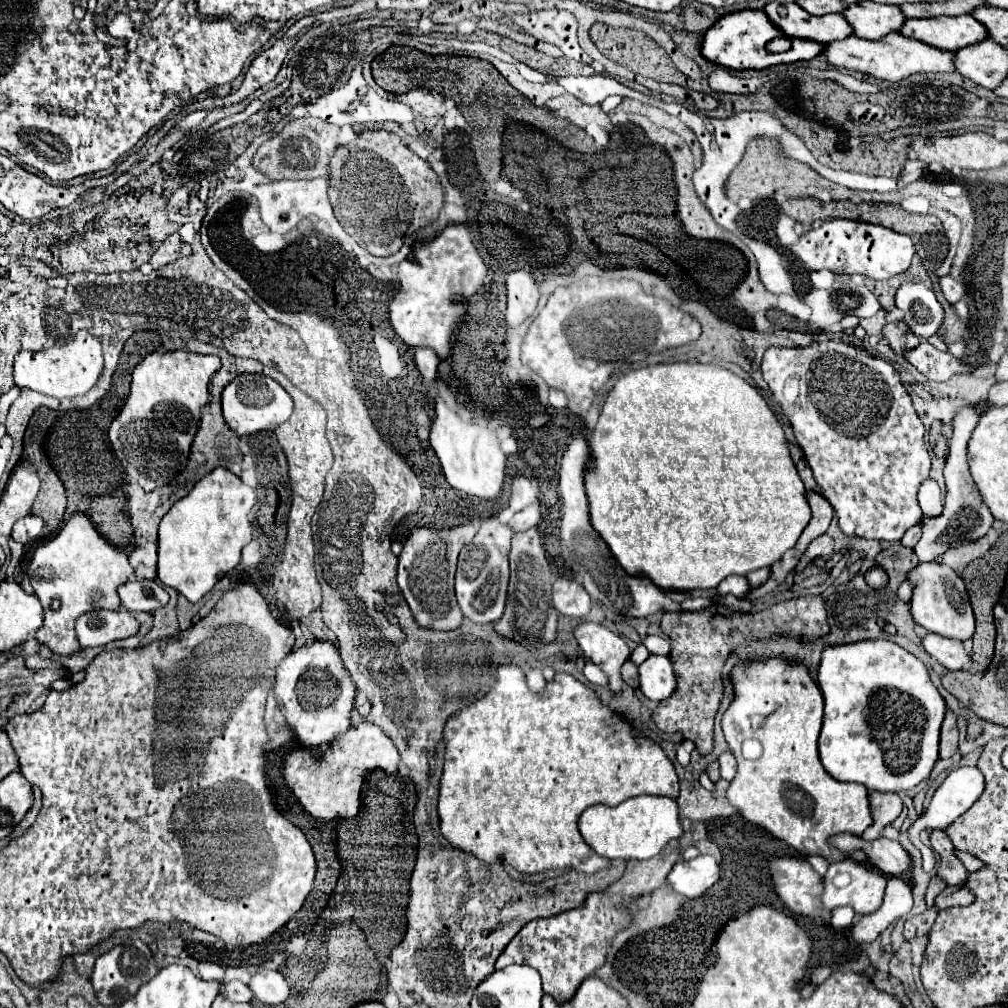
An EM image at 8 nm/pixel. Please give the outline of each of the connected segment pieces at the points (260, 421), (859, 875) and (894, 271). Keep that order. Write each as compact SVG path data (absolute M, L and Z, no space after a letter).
M238 375L222 391L222 411L228 427L238 435L252 435L258 431L272 431L284 423L292 413L292 397L270 377Z
M854 859L830 865L824 877L824 895L830 897L830 909L850 905L856 913L872 913L882 905L886 877Z
M832 219L824 221L820 227L804 233L790 251L804 263L806 269L820 271L828 269L834 273L846 275L866 275L870 279L890 279L904 273L910 267L912 257L916 255L914 243L902 233L894 233L886 227L858 223L852 219Z

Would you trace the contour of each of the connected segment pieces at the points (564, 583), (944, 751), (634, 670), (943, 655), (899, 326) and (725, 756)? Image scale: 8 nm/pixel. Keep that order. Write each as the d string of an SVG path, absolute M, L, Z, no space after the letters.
M556 579L552 585L552 603L560 615L584 619L590 613L590 595L586 589L570 579Z
M948 709L944 723L942 723L942 735L940 735L940 757L952 757L958 751L958 727L956 727L956 715Z
M626 661L622 667L622 679L632 689L638 689L638 665L634 661Z
M928 633L922 639L924 651L928 651L940 665L944 665L950 671L968 669L970 667L970 655L964 649L964 641L948 639L938 633Z
M898 321L898 323L888 323L884 327L884 337L888 339L890 347L896 351L896 353L906 353L910 349L914 349L916 345L920 345L920 337L914 335L910 331L910 327L906 327L904 321Z
M724 751L720 755L718 763L720 763L720 777L726 779L726 781L734 779L734 775L736 775L736 759L734 759L734 755L730 751Z

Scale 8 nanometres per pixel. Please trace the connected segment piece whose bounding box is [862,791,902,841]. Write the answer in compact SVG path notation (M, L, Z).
M870 791L868 801L870 801L870 811L872 811L874 823L870 825L870 829L866 829L862 833L862 837L866 841L872 841L872 839L880 837L880 831L900 815L902 801L896 793L880 793L880 791Z

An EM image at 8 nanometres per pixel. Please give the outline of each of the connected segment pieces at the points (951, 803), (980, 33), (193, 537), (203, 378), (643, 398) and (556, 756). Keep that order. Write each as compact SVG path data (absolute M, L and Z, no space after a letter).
M958 767L958 769L954 769L952 773L948 773L944 783L936 789L926 813L919 817L908 829L912 843L921 850L923 861L927 861L927 865L935 865L935 857L933 852L924 852L924 846L919 837L920 832L924 829L944 829L944 827L948 827L954 819L958 819L962 813L966 813L978 801L982 791L984 791L984 775L978 767Z
M970 15L938 17L938 19L908 19L900 33L952 53L956 53L962 47L984 41L988 37L986 27Z
M216 467L206 477L202 477L194 489L182 497L178 503L170 507L170 511L162 517L158 529L158 579L184 595L190 603L196 603L204 597L218 579L222 579L230 569L240 563L240 549L252 541L252 529L248 521L248 513L256 503L256 493L252 487L244 485L238 475L234 475L226 467Z
M168 351L168 353L150 353L132 373L132 389L130 389L130 395L126 399L126 405L122 407L120 415L112 421L110 429L108 429L108 439L112 443L112 449L116 453L116 457L122 461L124 465L124 471L128 477L136 479L136 483L144 489L144 491L154 491L158 487L164 487L168 485L176 475L180 475L188 463L188 453L190 453L190 445L192 445L192 439L198 431L198 421L200 421L200 409L208 403L208 383L210 383L210 377L218 371L220 367L220 359L216 355L198 355L198 353L188 353L188 351Z
M660 363L622 375L602 407L588 445L592 465L586 471L586 495L594 529L628 573L646 575L664 591L710 589L728 575L746 575L776 561L770 579L748 593L754 601L786 579L808 543L826 533L835 515L818 493L808 493L808 507L782 425L764 397L742 377L718 365Z
M500 665L496 671L496 683L490 693L484 697L476 699L468 707L460 711L460 715L452 715L446 725L444 725L444 745L446 745L446 759L444 759L444 771L440 777L440 797L438 797L438 817L440 817L440 831L444 839L454 847L460 849L478 861L486 865L494 863L508 863L512 865L518 873L522 875L534 875L542 871L552 871L552 869L574 869L578 873L596 873L600 869L610 867L610 859L600 857L590 849L590 845L582 839L578 831L578 817L582 815L584 809L592 805L606 805L606 807L616 807L622 801L636 797L636 795L662 795L676 799L678 797L678 777L674 773L672 761L666 757L660 745L656 745L652 739L648 739L642 731L634 729L628 719L618 715L616 711L610 711L608 707L602 705L600 697L586 687L582 681L574 679L570 673L556 673L552 683L546 685L542 693L534 693L526 685L526 677L522 667L518 665Z

